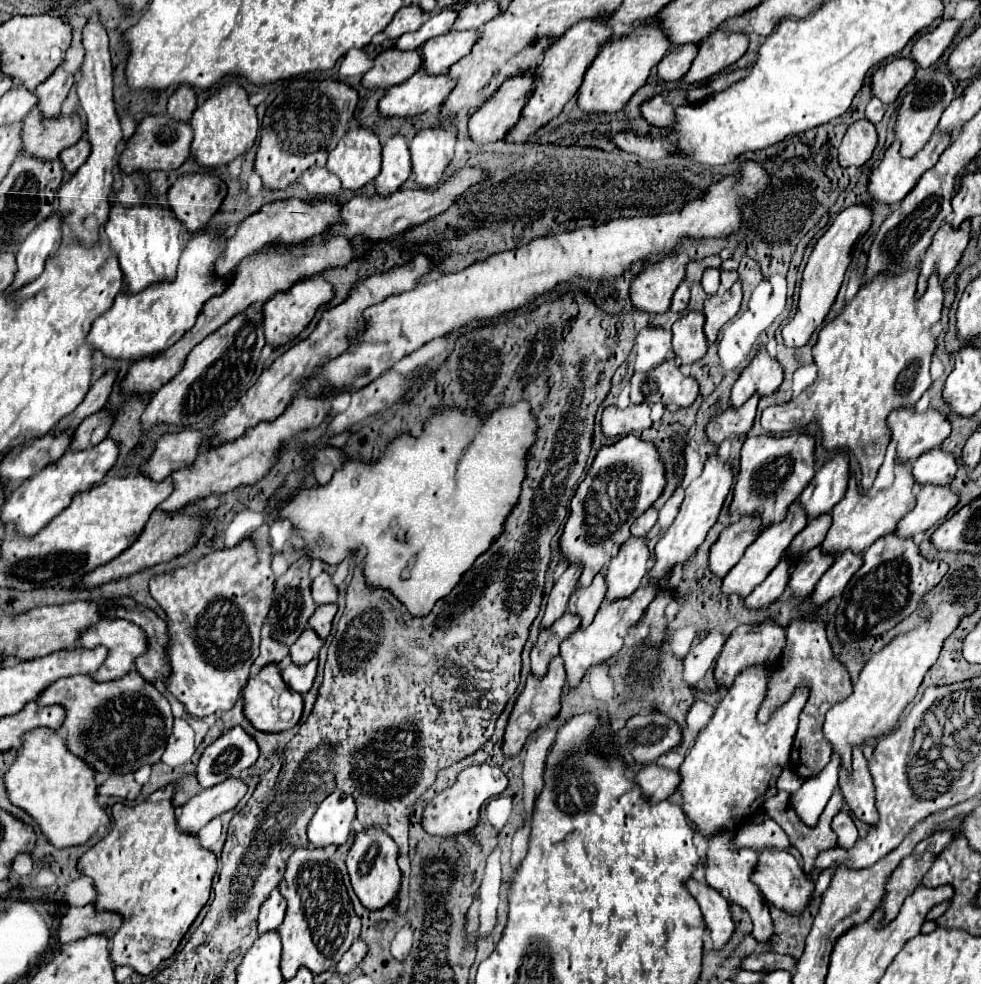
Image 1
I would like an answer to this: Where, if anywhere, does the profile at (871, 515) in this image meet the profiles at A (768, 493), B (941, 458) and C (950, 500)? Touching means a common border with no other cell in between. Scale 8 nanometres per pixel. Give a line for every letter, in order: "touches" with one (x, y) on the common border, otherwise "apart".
A: apart
B: touches (914, 478)
C: touches (910, 509)

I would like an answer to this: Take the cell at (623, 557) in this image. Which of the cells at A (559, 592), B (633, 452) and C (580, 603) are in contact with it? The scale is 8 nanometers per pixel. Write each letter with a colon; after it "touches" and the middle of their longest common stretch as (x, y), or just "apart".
A: apart
B: touches (617, 552)
C: touches (606, 584)

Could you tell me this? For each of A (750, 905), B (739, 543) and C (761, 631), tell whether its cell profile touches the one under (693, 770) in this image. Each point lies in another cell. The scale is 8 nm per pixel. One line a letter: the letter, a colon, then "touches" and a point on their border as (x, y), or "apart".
A: touches (722, 830)
B: apart
C: touches (748, 667)

